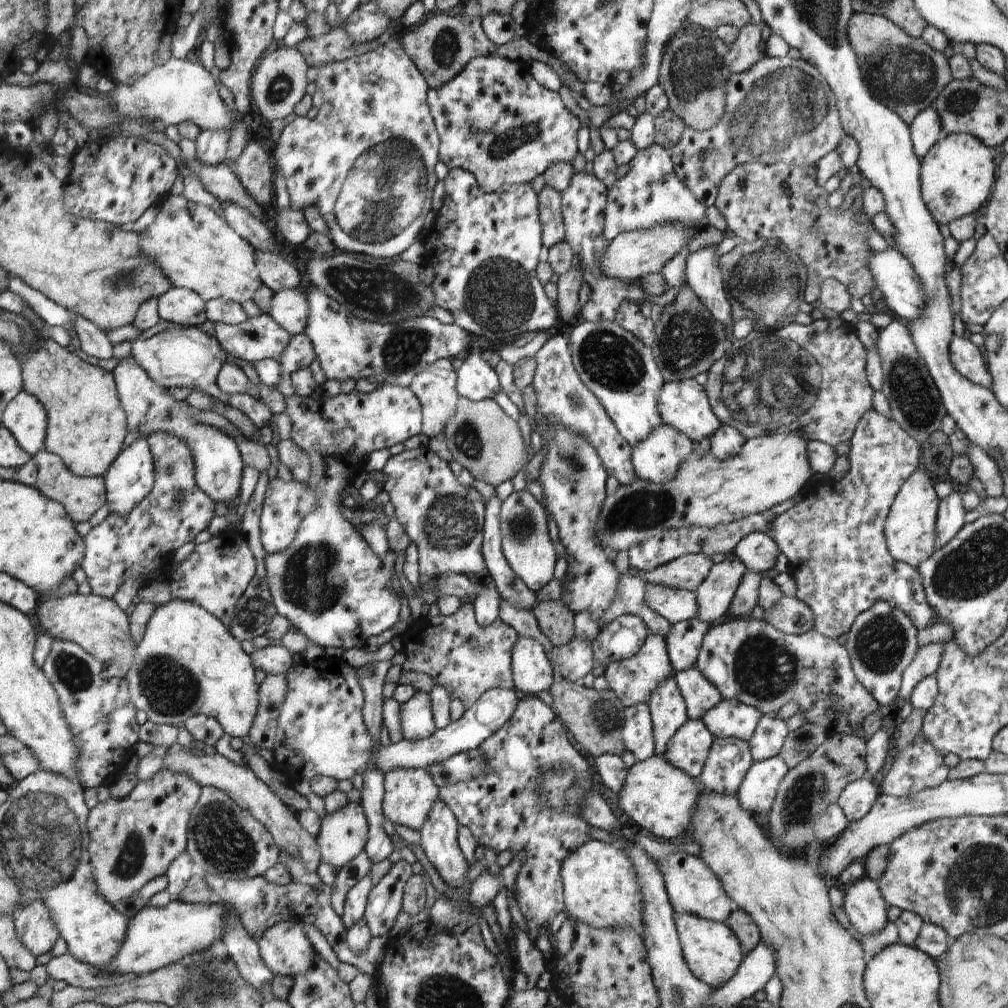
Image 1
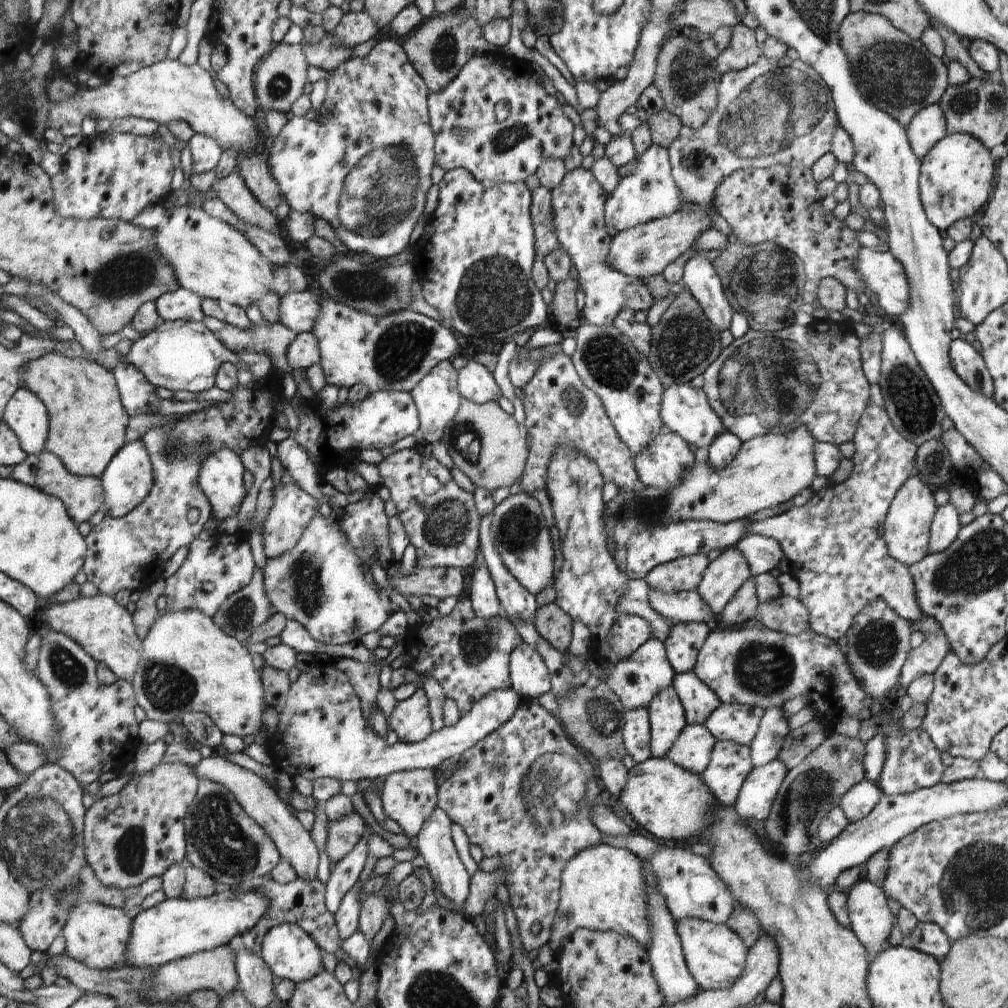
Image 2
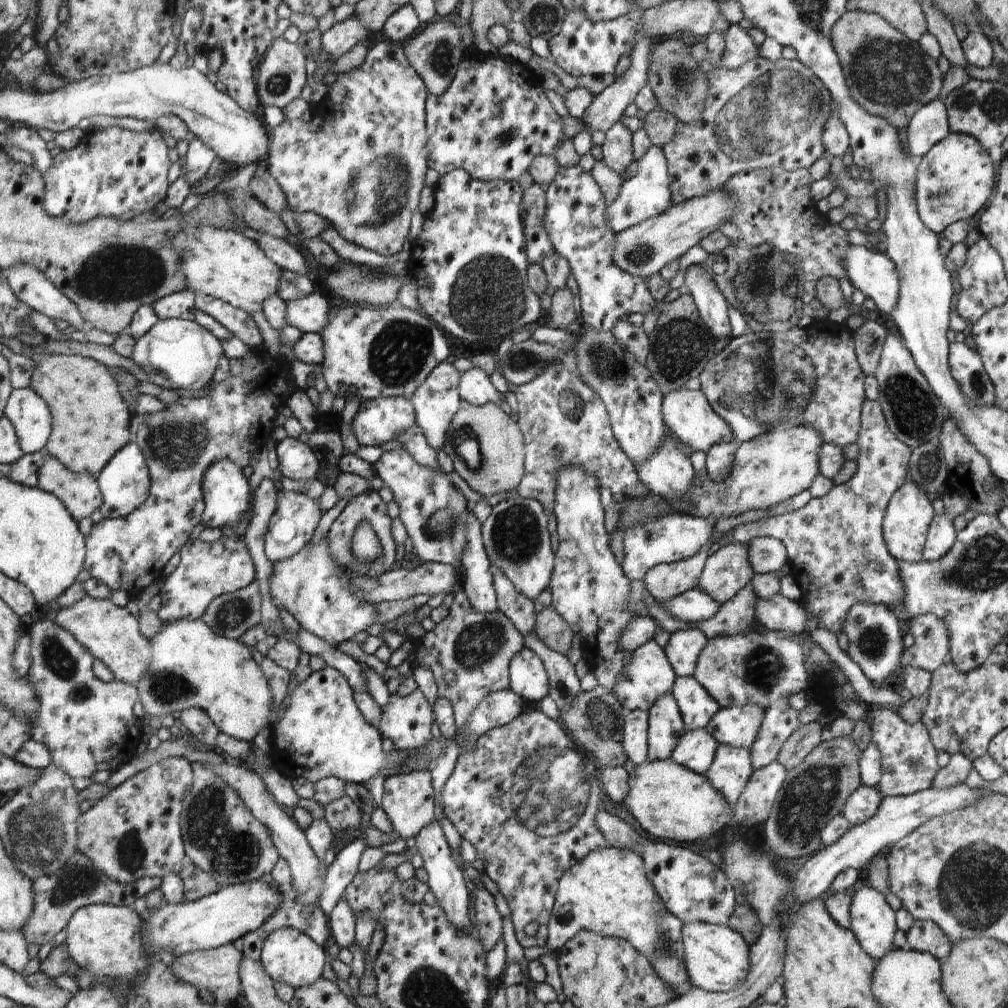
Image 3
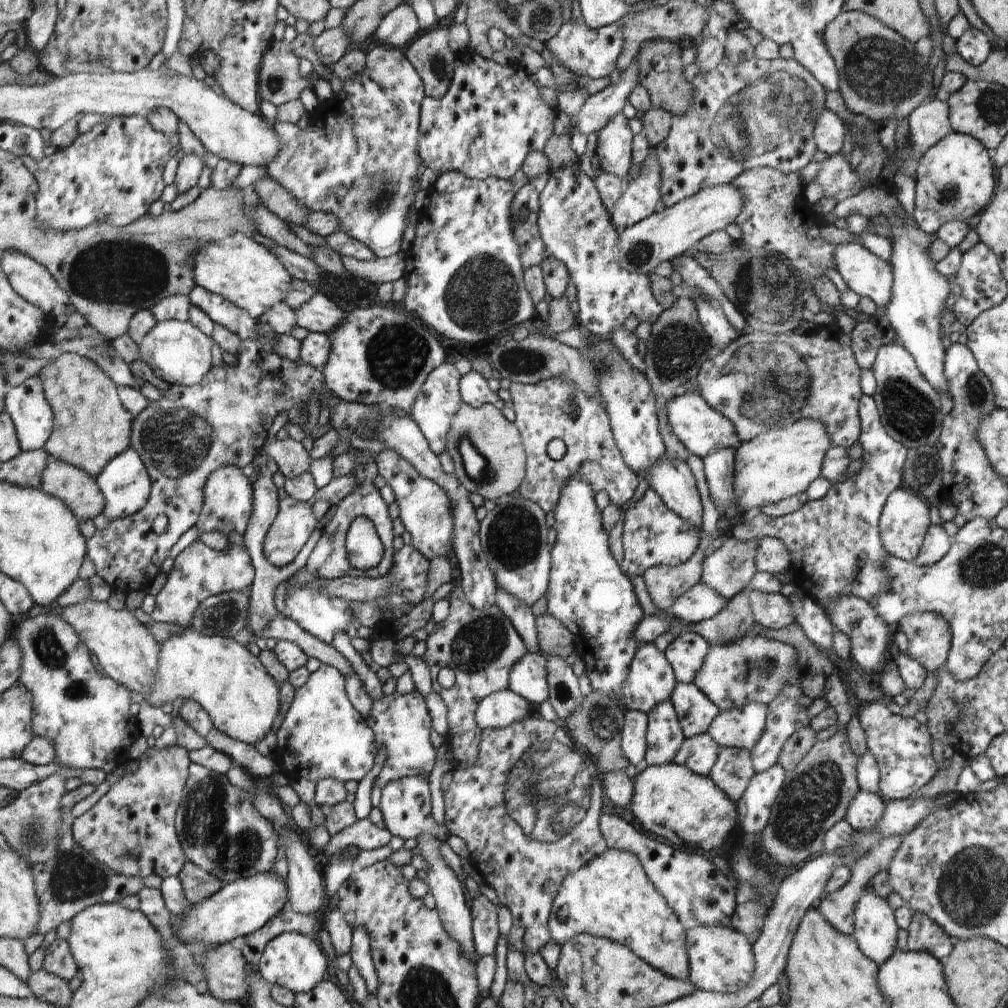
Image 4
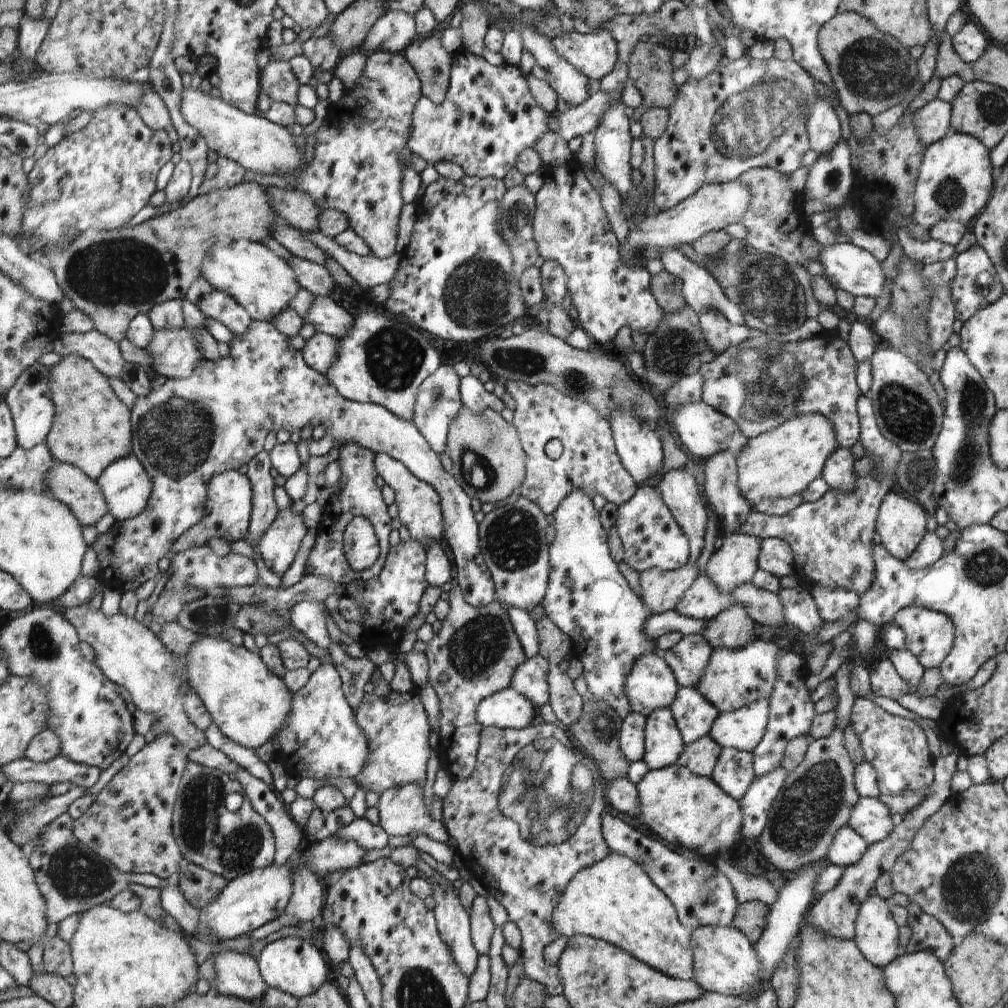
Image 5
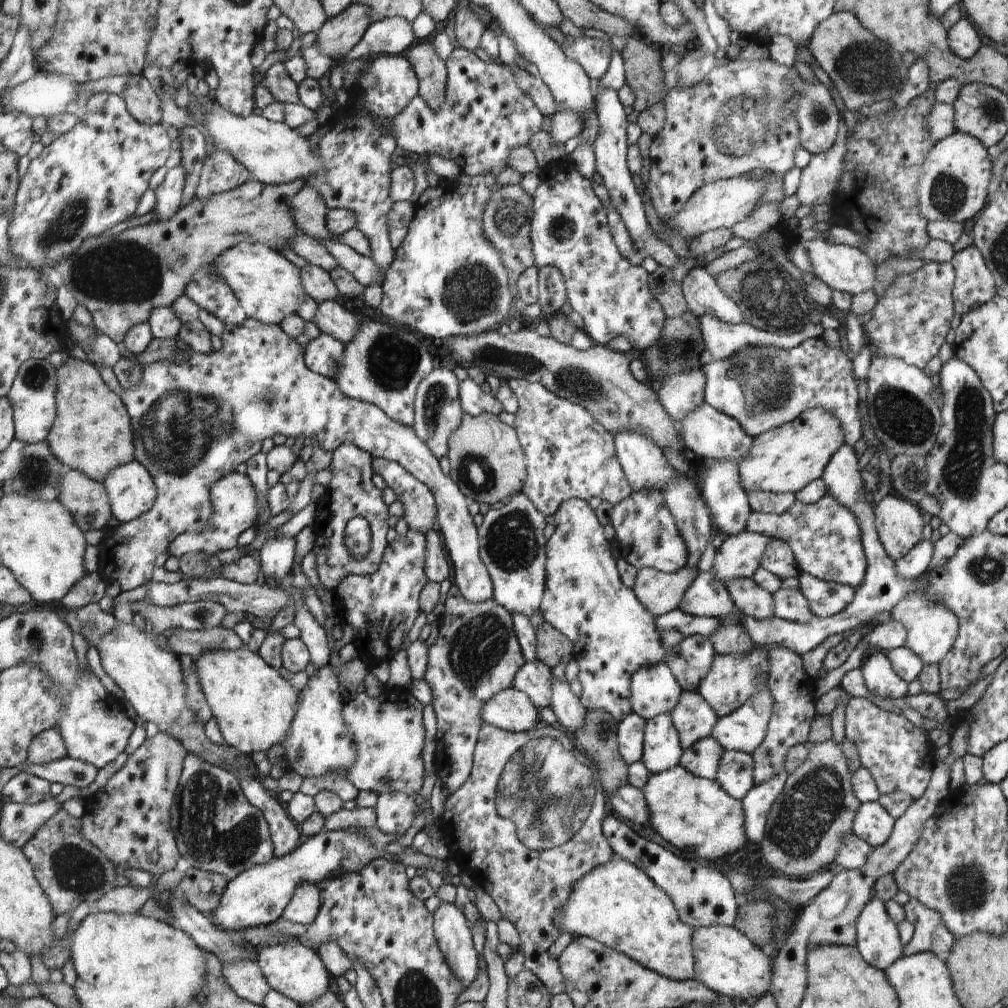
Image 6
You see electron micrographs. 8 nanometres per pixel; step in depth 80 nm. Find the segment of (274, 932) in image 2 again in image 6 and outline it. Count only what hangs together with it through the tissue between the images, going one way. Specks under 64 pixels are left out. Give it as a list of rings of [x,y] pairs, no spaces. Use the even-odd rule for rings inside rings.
[[[288,940],[288,942],[260,948],[256,963],[271,989],[294,1000],[300,1007],[302,1004],[308,1005],[308,1002],[315,1002],[323,997],[330,988],[328,986],[330,976],[326,972],[322,959],[318,958],[318,954],[312,948],[308,948],[306,944],[300,944],[298,940]]]

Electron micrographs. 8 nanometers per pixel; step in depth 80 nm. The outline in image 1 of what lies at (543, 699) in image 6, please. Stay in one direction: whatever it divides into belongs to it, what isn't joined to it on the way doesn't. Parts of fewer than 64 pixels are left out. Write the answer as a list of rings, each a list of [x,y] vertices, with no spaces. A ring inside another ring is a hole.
[[[519,636],[511,666],[515,678],[515,691],[519,695],[540,695],[554,684],[553,665],[542,642]]]

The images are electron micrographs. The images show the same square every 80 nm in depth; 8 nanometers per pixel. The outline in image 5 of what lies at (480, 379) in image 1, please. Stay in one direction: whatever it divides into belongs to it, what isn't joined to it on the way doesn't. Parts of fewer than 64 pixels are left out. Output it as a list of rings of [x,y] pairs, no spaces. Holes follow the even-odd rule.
[[[472,374],[460,380],[459,394],[462,405],[470,408],[472,412],[478,413],[492,408],[495,412],[501,413],[506,408],[503,400],[488,392],[484,384]]]

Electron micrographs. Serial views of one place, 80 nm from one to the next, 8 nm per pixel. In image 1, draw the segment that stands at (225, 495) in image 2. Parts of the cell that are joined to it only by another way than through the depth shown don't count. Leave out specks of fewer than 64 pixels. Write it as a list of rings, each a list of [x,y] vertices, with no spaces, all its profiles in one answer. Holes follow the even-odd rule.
[[[132,356],[115,361],[110,369],[118,384],[120,402],[127,412],[128,432],[137,428],[145,438],[156,432],[166,432],[187,442],[194,459],[195,488],[208,494],[216,503],[230,504],[239,494],[245,467],[242,452],[234,438],[222,429],[198,422],[191,414],[192,406],[185,401],[175,401],[168,394],[168,389],[155,382]]]

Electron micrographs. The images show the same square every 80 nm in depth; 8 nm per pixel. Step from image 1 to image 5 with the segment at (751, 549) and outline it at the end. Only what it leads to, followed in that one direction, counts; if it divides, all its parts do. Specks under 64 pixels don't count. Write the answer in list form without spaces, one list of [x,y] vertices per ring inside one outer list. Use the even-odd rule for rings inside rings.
[[[764,538],[759,551],[759,569],[778,578],[794,573],[795,561],[788,542],[778,538]]]

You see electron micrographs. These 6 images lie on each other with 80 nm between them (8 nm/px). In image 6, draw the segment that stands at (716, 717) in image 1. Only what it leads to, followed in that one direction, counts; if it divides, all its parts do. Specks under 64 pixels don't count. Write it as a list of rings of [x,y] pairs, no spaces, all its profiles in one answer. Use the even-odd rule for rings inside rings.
[[[766,687],[735,713],[720,717],[719,723],[712,730],[711,737],[723,749],[754,755],[766,740],[773,716],[774,699],[769,688]]]

